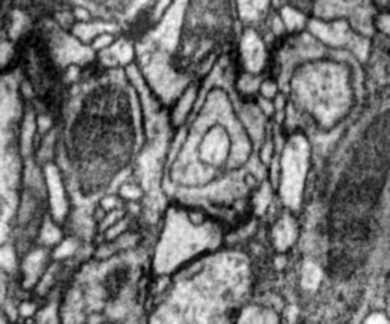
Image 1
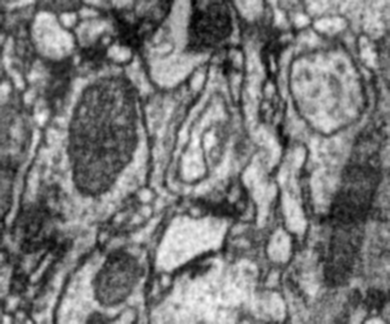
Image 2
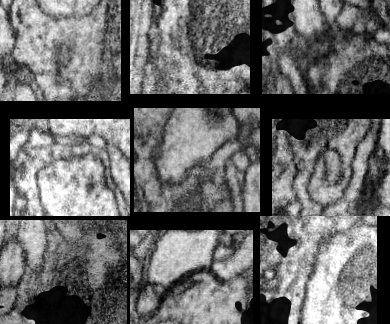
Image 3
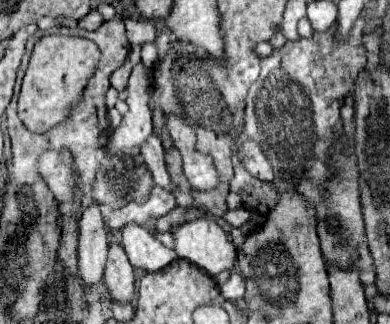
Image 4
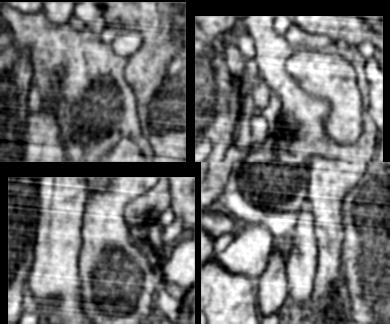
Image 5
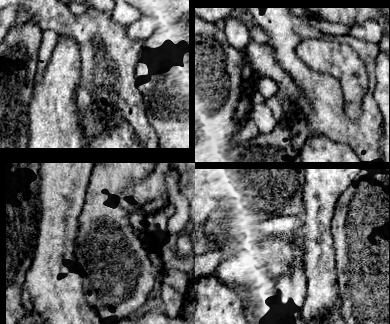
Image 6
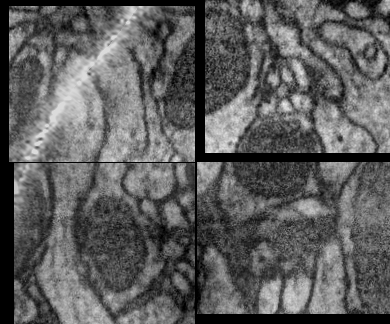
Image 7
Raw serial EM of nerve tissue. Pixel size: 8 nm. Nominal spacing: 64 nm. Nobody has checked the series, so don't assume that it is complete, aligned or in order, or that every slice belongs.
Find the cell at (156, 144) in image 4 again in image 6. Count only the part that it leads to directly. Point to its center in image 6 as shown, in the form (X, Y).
(250, 131)

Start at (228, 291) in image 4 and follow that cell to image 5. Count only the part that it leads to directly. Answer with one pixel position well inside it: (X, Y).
(171, 307)

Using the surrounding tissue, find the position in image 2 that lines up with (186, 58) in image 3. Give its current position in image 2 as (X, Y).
(66, 181)

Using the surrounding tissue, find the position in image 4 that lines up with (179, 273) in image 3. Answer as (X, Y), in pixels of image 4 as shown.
(202, 260)

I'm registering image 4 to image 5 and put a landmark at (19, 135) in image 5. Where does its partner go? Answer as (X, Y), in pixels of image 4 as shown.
(361, 133)

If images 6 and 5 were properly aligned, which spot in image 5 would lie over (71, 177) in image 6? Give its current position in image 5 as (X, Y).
(71, 185)

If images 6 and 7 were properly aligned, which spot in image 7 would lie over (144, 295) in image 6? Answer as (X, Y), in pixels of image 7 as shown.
(154, 283)

